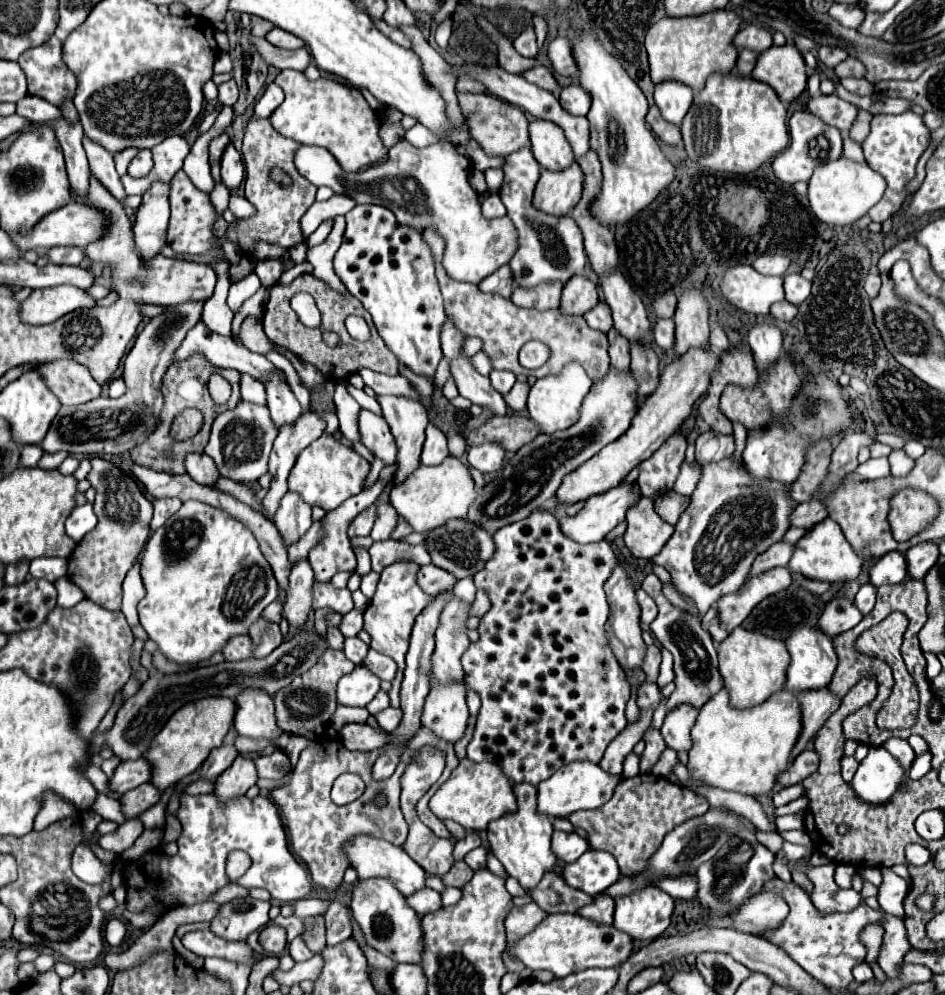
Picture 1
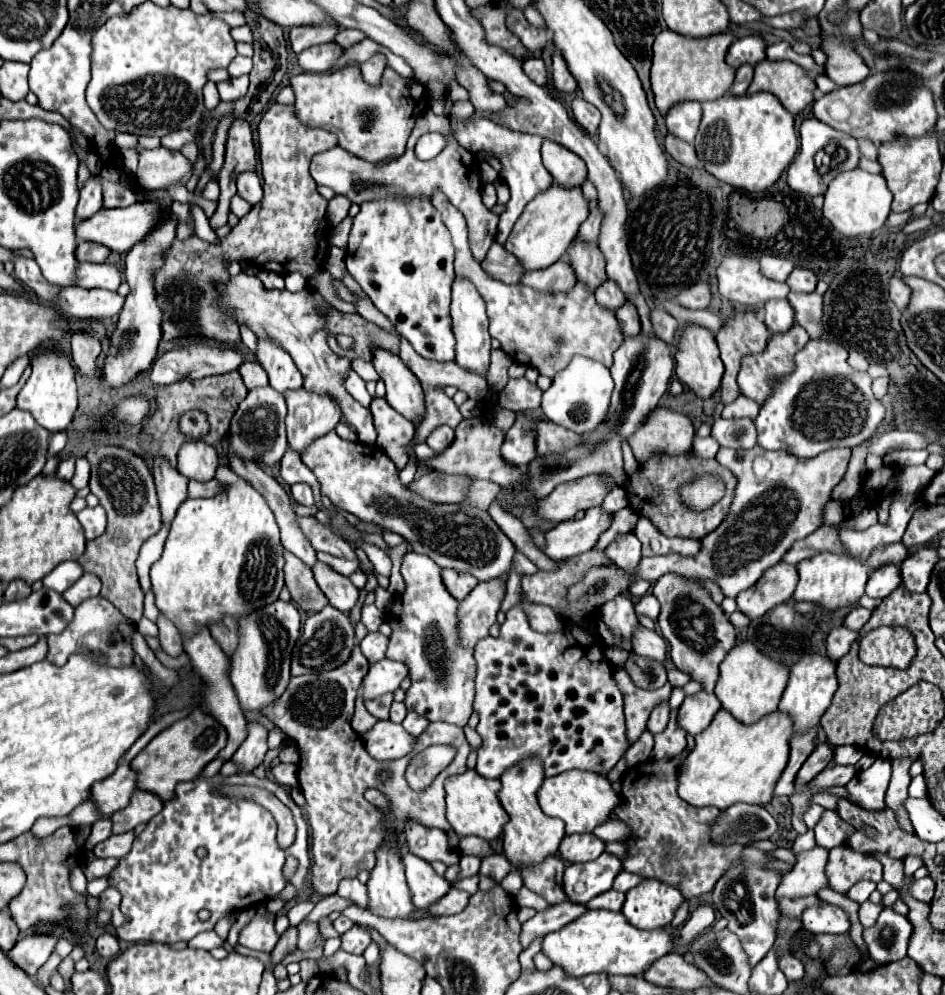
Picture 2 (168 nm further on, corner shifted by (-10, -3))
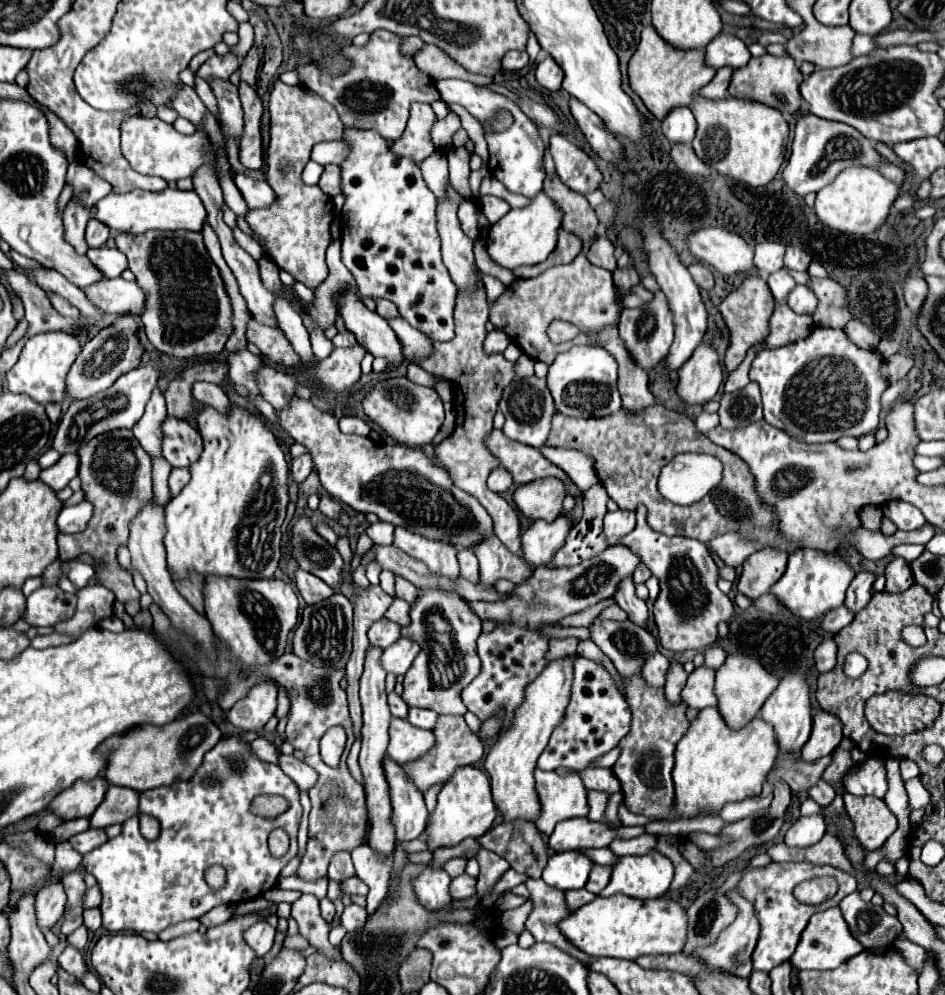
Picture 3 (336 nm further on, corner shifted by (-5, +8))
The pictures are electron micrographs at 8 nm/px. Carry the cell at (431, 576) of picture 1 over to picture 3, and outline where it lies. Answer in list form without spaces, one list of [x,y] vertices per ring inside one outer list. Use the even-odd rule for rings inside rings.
[[[457,551],[457,559],[459,559],[459,567],[461,567],[461,577],[477,583],[479,581],[479,563],[473,551]]]

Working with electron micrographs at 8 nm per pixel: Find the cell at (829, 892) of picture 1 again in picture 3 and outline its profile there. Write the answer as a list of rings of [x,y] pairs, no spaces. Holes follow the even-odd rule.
[[[833,907],[827,911],[819,911],[809,919],[805,931],[801,933],[801,941],[791,957],[791,965],[795,969],[835,969],[861,951],[863,945],[859,945],[859,941],[851,935],[849,925],[843,921],[841,909]]]

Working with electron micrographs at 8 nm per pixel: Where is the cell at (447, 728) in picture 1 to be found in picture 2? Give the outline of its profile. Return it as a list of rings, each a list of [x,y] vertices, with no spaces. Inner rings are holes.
[[[406,552],[400,568],[406,590],[404,594],[394,598],[394,604],[386,614],[386,622],[392,626],[392,636],[386,656],[402,660],[410,668],[412,686],[406,692],[406,700],[404,700],[408,710],[426,716],[430,722],[440,720],[464,728],[468,724],[468,718],[472,716],[476,660],[474,660],[474,650],[468,652],[468,648],[460,648],[460,644],[456,644],[456,608],[460,606],[460,602],[456,602],[456,598],[448,592],[448,588],[444,588],[444,580],[440,572],[442,568],[432,558],[418,552]]]

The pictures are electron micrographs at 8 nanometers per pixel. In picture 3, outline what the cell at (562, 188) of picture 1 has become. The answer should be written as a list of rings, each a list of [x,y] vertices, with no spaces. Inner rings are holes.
[[[539,191],[535,197],[531,197],[527,207],[521,209],[511,209],[503,219],[499,219],[491,229],[489,229],[489,247],[487,253],[491,255],[493,261],[507,269],[515,269],[519,265],[535,265],[541,263],[549,257],[549,253],[557,245],[559,229],[563,221],[563,211],[559,205],[545,193]]]

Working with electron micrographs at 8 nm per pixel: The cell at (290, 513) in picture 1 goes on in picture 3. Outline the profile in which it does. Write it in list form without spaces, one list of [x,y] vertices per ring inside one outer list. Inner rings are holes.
[[[303,455],[299,459],[291,461],[291,477],[295,483],[303,483],[311,473],[311,457]]]

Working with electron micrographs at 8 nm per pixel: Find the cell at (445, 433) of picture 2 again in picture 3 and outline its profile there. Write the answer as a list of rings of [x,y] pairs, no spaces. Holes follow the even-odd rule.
[[[407,377],[377,381],[373,385],[371,393],[363,399],[363,407],[365,407],[365,413],[369,415],[369,419],[379,423],[381,429],[389,437],[393,437],[405,445],[431,443],[431,439],[437,435],[437,431],[441,429],[441,425],[445,421],[443,403],[441,403],[437,391],[429,389],[429,387],[415,385]]]

